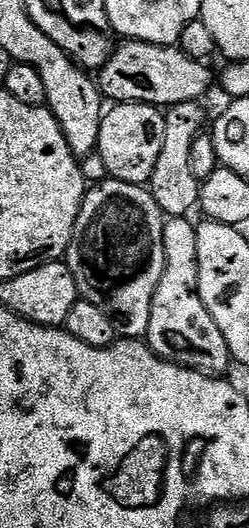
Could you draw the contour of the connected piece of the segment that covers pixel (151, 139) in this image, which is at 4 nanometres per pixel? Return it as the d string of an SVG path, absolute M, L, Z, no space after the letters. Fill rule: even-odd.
M118 102L105 113L100 126L97 155L104 158L110 176L129 184L145 185L152 170L156 170L156 158L164 146L166 118L161 107L153 104Z

